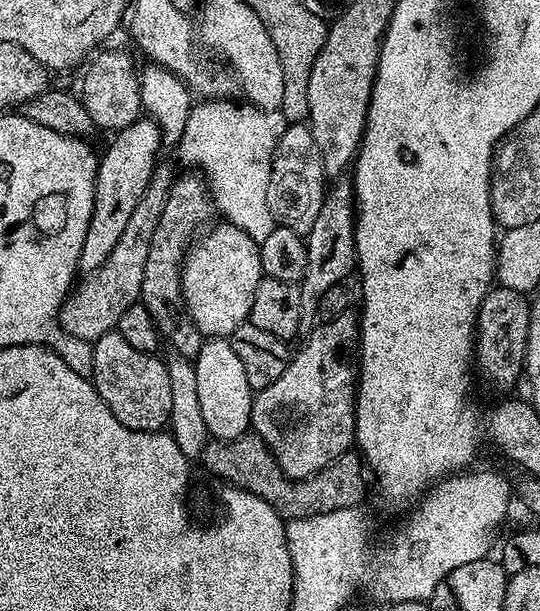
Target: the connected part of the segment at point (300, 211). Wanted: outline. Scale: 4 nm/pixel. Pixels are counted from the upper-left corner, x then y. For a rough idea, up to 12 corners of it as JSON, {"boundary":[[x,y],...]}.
{"boundary":[[307,123],[276,144],[267,201],[275,223],[307,237],[326,177]]}

